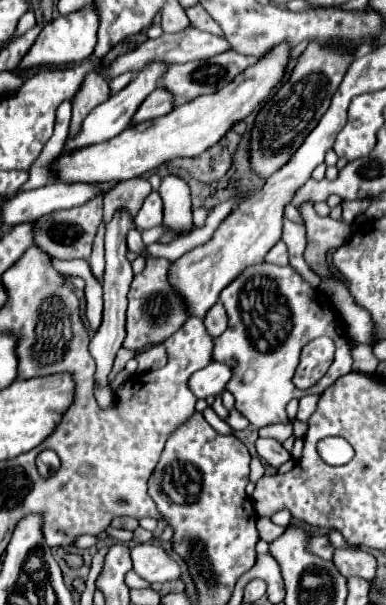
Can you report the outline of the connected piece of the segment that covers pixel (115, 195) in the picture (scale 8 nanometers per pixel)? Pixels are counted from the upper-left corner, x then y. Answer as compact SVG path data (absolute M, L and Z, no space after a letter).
M141 177L118 182L103 198L103 220L105 224L109 223L111 215L113 215L115 209L119 209L119 207L125 207L125 209L131 213L131 217L135 217L137 211L139 211L141 205L143 205L145 197L151 192L151 184Z

